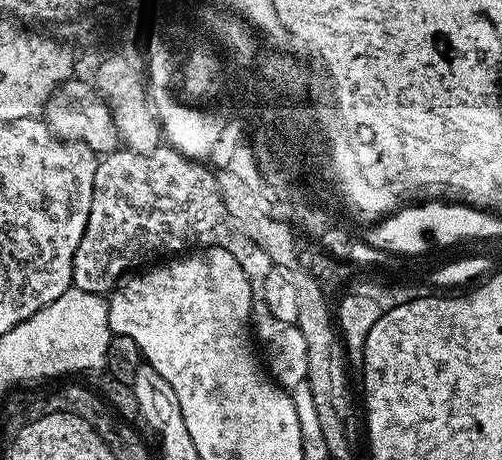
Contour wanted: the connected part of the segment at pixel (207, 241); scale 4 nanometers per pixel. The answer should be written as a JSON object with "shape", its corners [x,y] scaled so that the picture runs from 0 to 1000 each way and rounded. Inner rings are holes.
{"shape":[[[335,313],[311,317],[291,335],[255,322],[239,324],[227,335],[211,333],[193,354],[173,496],[165,496],[165,522],[157,522],[157,539],[149,539],[145,559],[143,628],[209,643],[245,600],[287,580],[303,552],[335,554],[339,548],[376,548],[386,539],[434,535],[476,565],[476,583],[484,583],[504,633],[520,633],[524,609],[532,609],[532,591],[546,578],[544,567],[454,465],[430,400],[430,376],[398,350],[369,343]]]}

